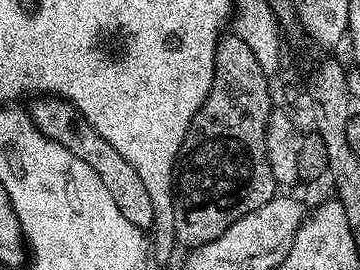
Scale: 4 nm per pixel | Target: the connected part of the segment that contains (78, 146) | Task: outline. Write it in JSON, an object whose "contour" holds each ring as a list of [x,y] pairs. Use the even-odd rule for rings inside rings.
{"contour":[[[52,95],[42,96],[34,101],[37,102],[27,109],[34,127],[47,139],[58,141],[60,145],[67,147],[71,155],[83,159],[83,163],[87,163],[87,167],[91,167],[91,171],[95,171],[95,175],[103,179],[103,187],[111,191],[111,199],[115,199],[115,207],[119,207],[127,223],[142,231],[152,230],[151,195],[147,195],[147,187],[143,187],[143,179],[139,179],[139,171],[135,171],[135,167],[131,167],[131,163],[127,163],[127,159],[123,159],[123,155],[119,155],[119,151],[115,151],[115,147],[111,147],[111,143],[107,143],[107,139],[103,139],[103,135],[99,135],[99,131],[95,131],[95,127],[91,127],[85,116],[68,101]]]}

